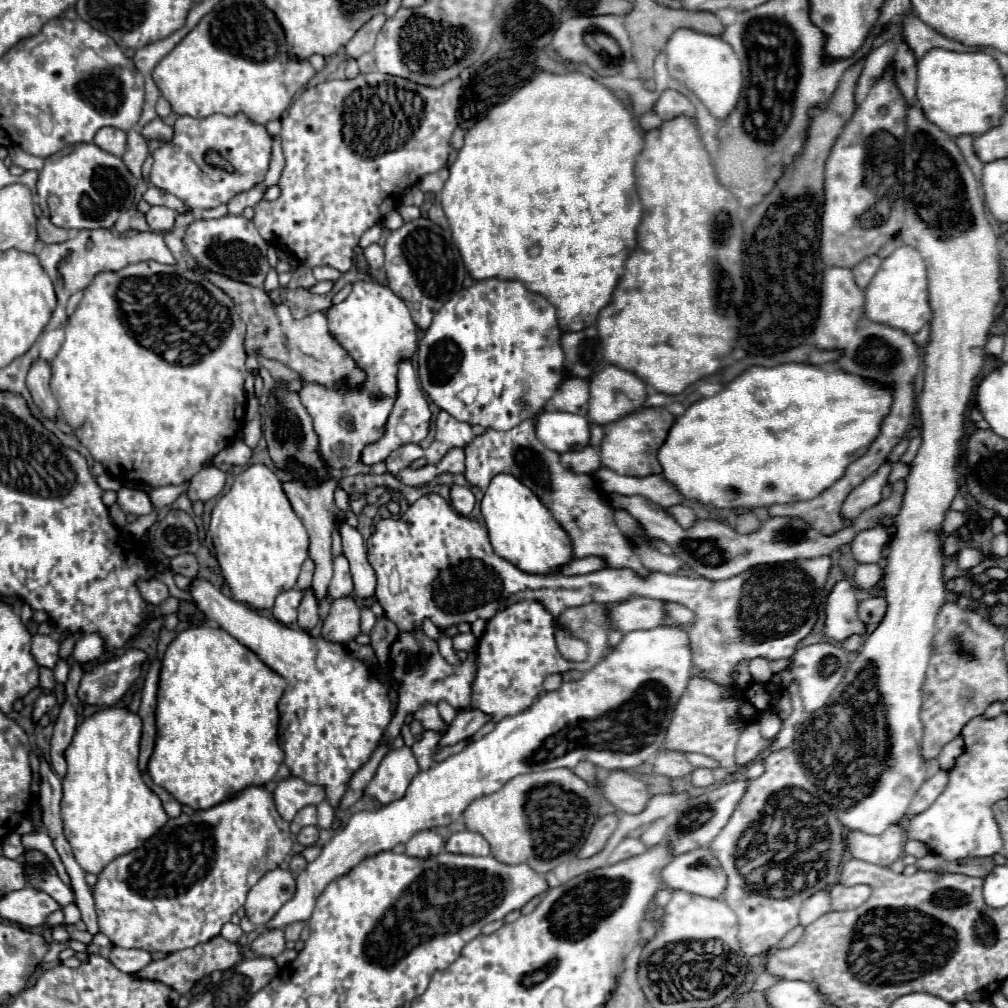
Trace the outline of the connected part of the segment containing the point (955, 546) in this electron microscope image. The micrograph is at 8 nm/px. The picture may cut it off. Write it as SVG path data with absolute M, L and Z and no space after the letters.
M957 534L943 536L943 554L945 556L955 556L957 552L959 552L959 538L957 538Z

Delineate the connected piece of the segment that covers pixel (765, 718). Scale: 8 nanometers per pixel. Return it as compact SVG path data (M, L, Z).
M763 712L763 714L759 716L757 724L759 724L761 736L763 736L765 740L771 740L771 738L775 738L775 736L777 736L777 732L781 730L783 720L779 718L779 714L777 714L777 712Z

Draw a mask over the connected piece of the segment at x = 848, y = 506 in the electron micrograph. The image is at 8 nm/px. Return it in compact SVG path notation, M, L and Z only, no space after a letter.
M885 462L877 472L873 472L863 484L859 484L847 496L847 500L845 500L843 508L841 508L841 514L845 518L849 518L849 520L855 520L863 510L879 504L881 502L881 490L887 484L889 472L891 472L891 464Z

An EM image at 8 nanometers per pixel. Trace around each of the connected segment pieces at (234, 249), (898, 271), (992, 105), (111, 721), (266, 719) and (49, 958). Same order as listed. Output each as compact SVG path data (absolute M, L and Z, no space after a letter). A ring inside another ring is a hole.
M231 214L217 220L195 220L187 226L187 236L183 238L183 242L185 246L189 246L189 254L197 260L199 266L225 274L233 280L247 282L251 286L263 286L269 272L267 242L259 236L251 220Z
M901 246L883 260L879 272L865 288L865 312L869 320L891 324L893 328L905 330L907 334L917 334L923 324L931 320L931 306L927 300L927 272L923 256L919 256L917 248Z
M933 48L917 62L917 102L927 120L931 120L949 136L979 136L995 128L1005 114L1005 76L997 60L985 52L949 52L943 48Z
M103 708L93 716L85 718L73 736L71 746L65 752L67 774L63 776L63 800L61 800L61 820L63 834L71 844L77 864L89 872L99 874L113 858L123 856L135 848L141 848L167 820L161 800L141 778L137 768L139 758L139 740L141 740L141 718L131 714L127 708Z
M199 626L199 628L187 628L183 630L167 648L163 656L163 668L161 668L161 680L159 680L159 692L157 692L157 740L155 740L155 750L149 760L149 774L153 782L161 788L165 788L179 804L191 806L193 810L207 810L215 804L221 804L223 800L229 800L237 792L241 792L247 786L265 786L273 780L277 774L281 762L283 762L283 750L277 742L277 722L279 722L279 712L277 704L279 698L283 696L287 682L273 672L269 666L265 666L247 646L243 646L239 640L235 640L231 634L227 634L223 628L211 628L211 626Z
M68 940L61 943L53 942L47 954L45 954L42 963L48 963L57 960L60 952L67 947L68 947Z

